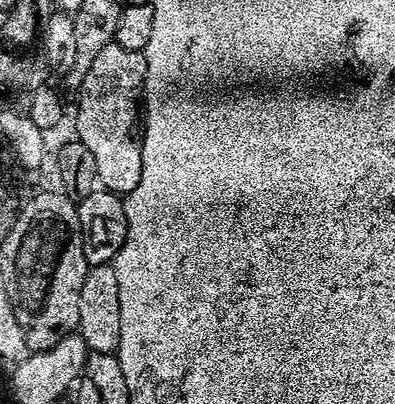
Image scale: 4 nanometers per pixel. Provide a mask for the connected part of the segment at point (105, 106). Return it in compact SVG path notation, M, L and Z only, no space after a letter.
M112 41L93 57L93 65L89 65L89 73L85 73L85 81L79 91L78 105L82 112L77 114L81 141L89 153L93 153L93 168L102 186L108 191L125 197L133 189L137 189L137 181L141 181L141 165L143 164L143 140L141 138L141 104L145 99L147 82L147 58L141 51L121 49L121 45Z

